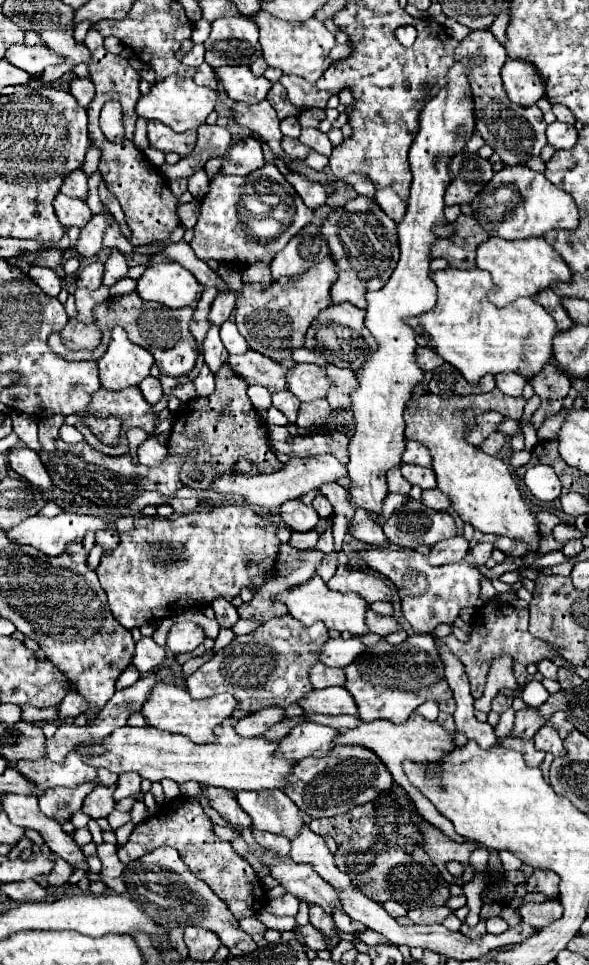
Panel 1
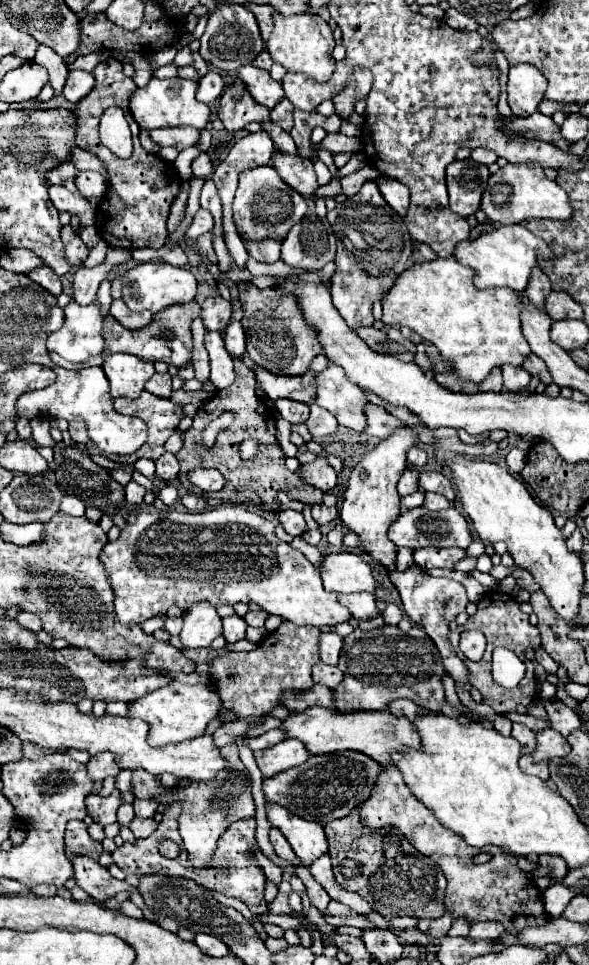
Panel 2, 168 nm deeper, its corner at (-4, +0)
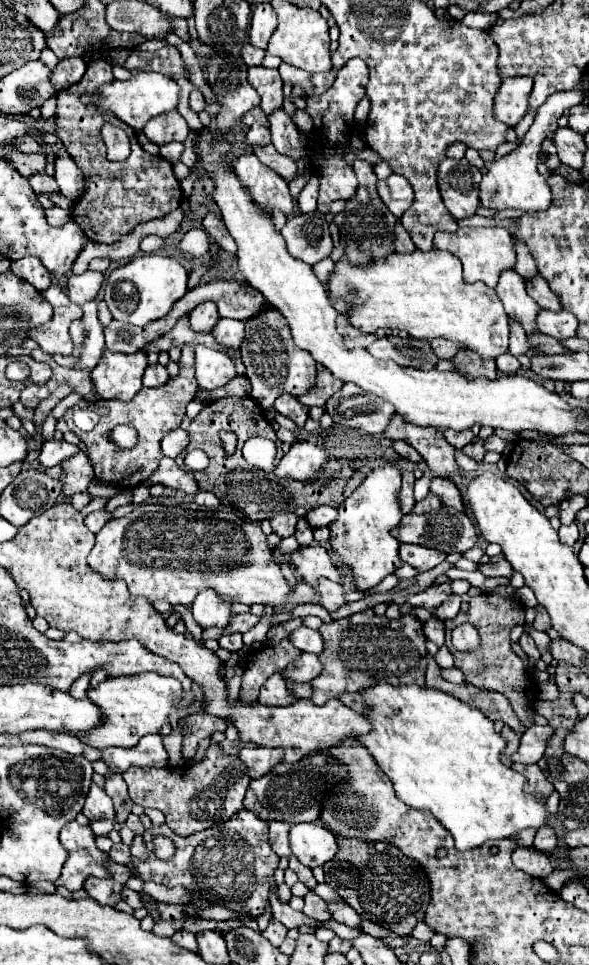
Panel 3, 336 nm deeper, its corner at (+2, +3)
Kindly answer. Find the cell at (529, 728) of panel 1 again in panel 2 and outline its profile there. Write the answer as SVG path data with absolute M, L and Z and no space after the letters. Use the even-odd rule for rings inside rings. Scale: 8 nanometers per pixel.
M514 723L512 725L512 737L520 743L520 747L522 747L520 753L522 755L528 755L528 753L534 751L534 747L536 747L536 733L530 731L528 727L524 727L520 723Z

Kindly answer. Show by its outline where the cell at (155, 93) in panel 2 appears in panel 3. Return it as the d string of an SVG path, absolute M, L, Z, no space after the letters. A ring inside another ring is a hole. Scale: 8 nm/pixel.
M144 72L138 76L132 76L126 82L114 80L112 84L104 84L96 94L92 94L94 104L116 114L122 122L126 122L130 128L140 132L148 120L152 120L158 114L172 112L178 108L178 96L180 96L180 86L176 80L156 74L156 72Z

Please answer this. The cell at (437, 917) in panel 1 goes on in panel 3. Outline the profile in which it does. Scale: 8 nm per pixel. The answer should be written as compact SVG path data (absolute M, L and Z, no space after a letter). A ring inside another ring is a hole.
M308 892L304 896L306 904L304 904L304 914L318 920L318 922L324 922L324 920L332 920L332 914L330 914L330 908L328 908L328 902L324 902L316 892Z

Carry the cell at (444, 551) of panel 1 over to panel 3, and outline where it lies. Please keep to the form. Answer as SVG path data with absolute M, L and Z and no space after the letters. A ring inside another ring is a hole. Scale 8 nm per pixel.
M400 544L400 558L404 562L408 562L410 566L414 566L418 572L424 572L424 570L432 570L434 566L444 562L446 554L442 554L434 548L426 548L426 546Z

